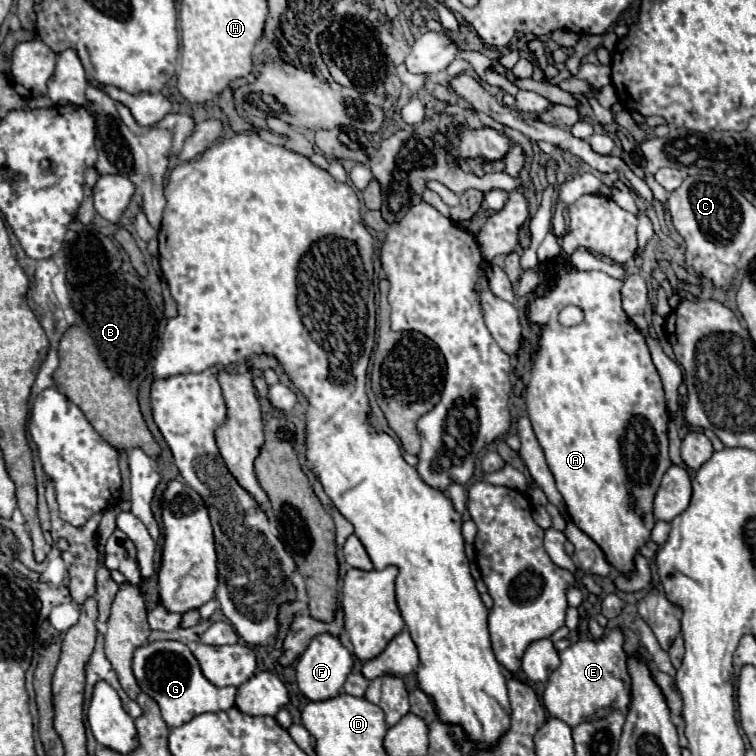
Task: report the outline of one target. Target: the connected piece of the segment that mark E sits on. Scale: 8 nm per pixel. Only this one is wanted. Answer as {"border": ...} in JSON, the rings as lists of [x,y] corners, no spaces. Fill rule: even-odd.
{"border":[[[610,630],[604,638],[600,640],[578,640],[576,644],[568,646],[566,650],[560,652],[560,668],[556,668],[546,684],[544,690],[544,706],[550,712],[550,716],[564,720],[566,724],[570,724],[572,728],[578,726],[584,720],[592,720],[596,718],[596,714],[600,714],[602,710],[609,708],[610,710],[626,711],[631,701],[630,692],[630,676],[627,671],[628,655],[624,648],[624,636],[620,630]]]}

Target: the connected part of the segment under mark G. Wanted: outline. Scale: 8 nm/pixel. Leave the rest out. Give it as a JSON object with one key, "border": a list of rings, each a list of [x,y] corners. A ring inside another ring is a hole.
{"border":[[[162,640],[162,642],[148,642],[148,644],[140,646],[134,652],[132,670],[134,670],[134,676],[140,684],[140,688],[158,702],[158,706],[162,710],[162,718],[170,728],[182,726],[198,714],[220,712],[220,710],[228,710],[234,706],[238,688],[236,686],[218,688],[218,686],[210,684],[204,678],[204,674],[200,672],[200,666],[198,666],[196,658],[192,656],[190,648],[182,642],[164,642]]]}

